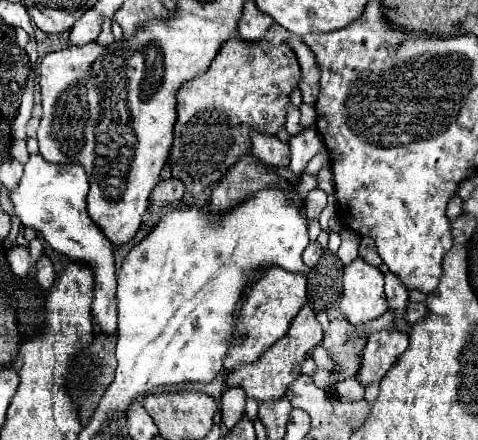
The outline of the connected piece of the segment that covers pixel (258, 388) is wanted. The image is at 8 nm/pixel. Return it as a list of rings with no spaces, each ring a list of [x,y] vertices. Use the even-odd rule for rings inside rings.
[[[304,304],[296,320],[292,320],[286,336],[282,336],[276,344],[272,344],[272,348],[268,348],[268,352],[264,352],[264,356],[260,356],[256,364],[240,364],[240,368],[234,368],[226,378],[226,386],[242,386],[246,390],[246,396],[256,398],[258,402],[272,402],[282,398],[290,382],[300,374],[304,358],[310,354],[314,346],[322,342],[322,336],[324,332],[320,322],[316,320],[316,312],[312,310],[310,304]]]

